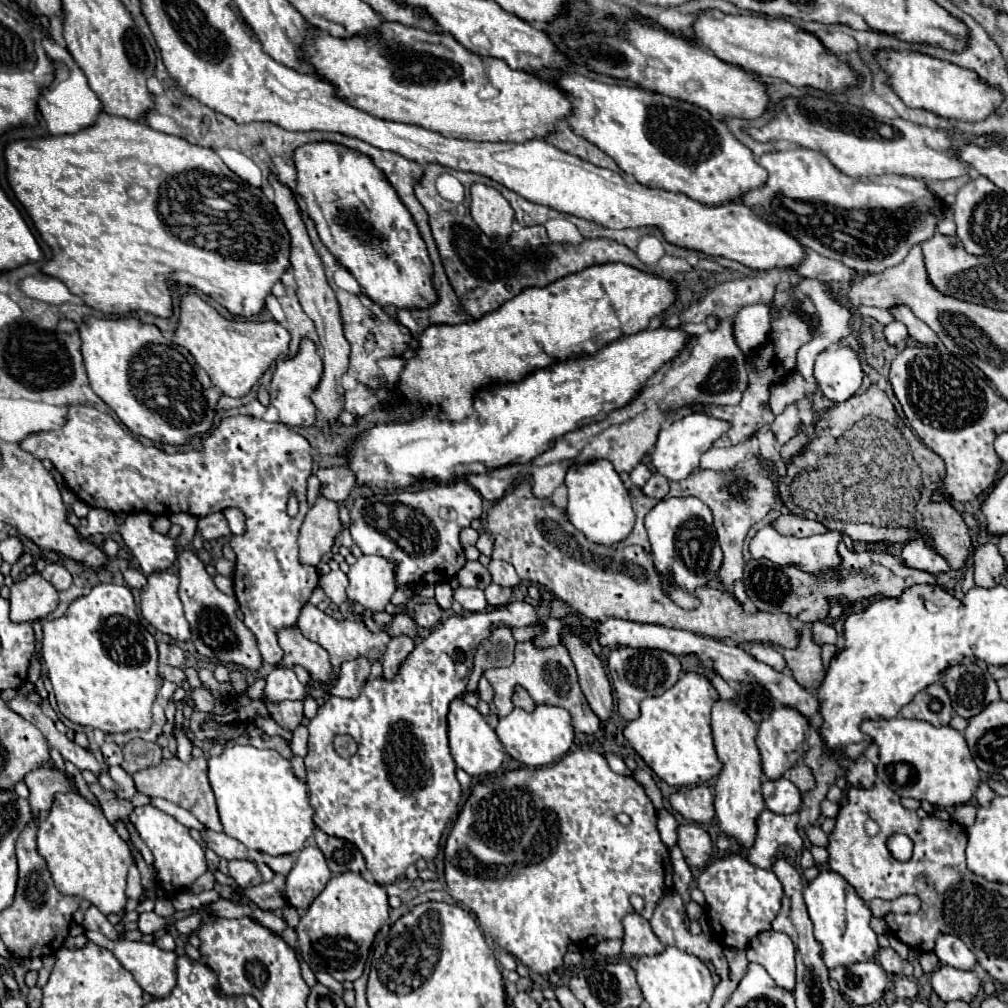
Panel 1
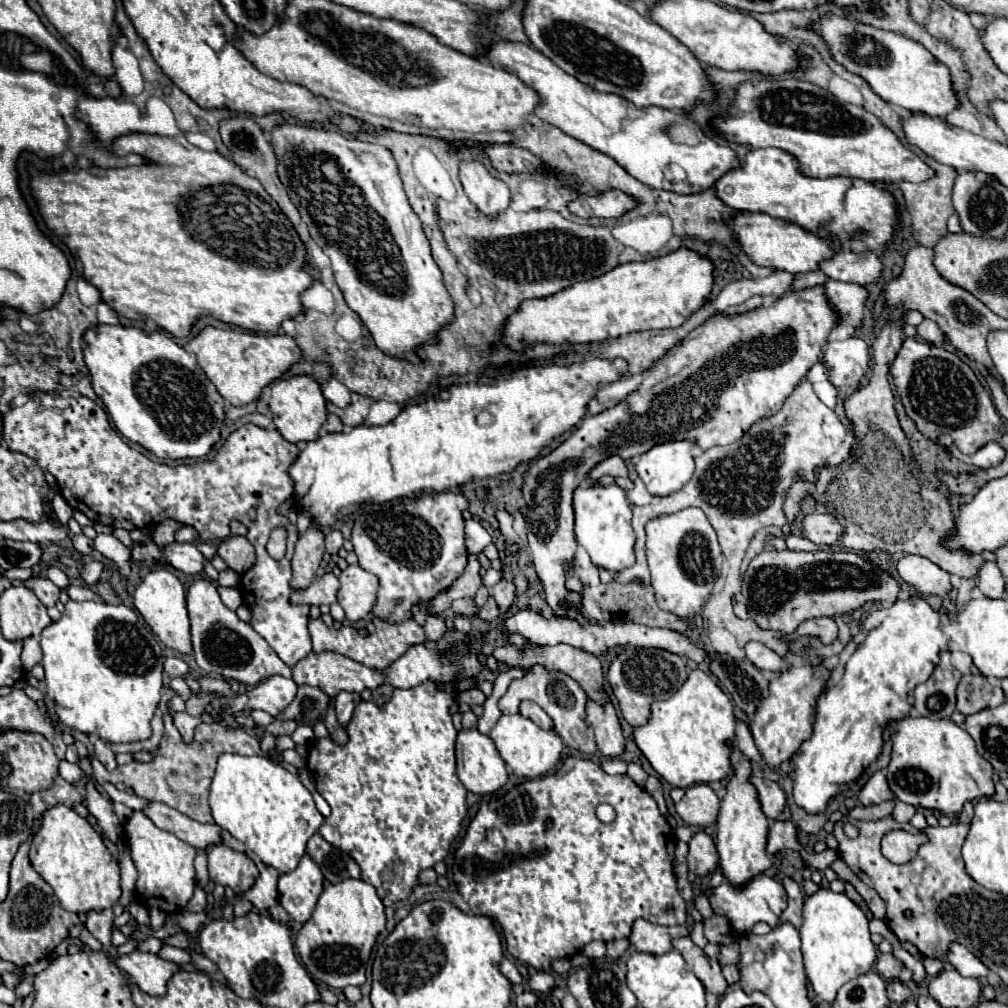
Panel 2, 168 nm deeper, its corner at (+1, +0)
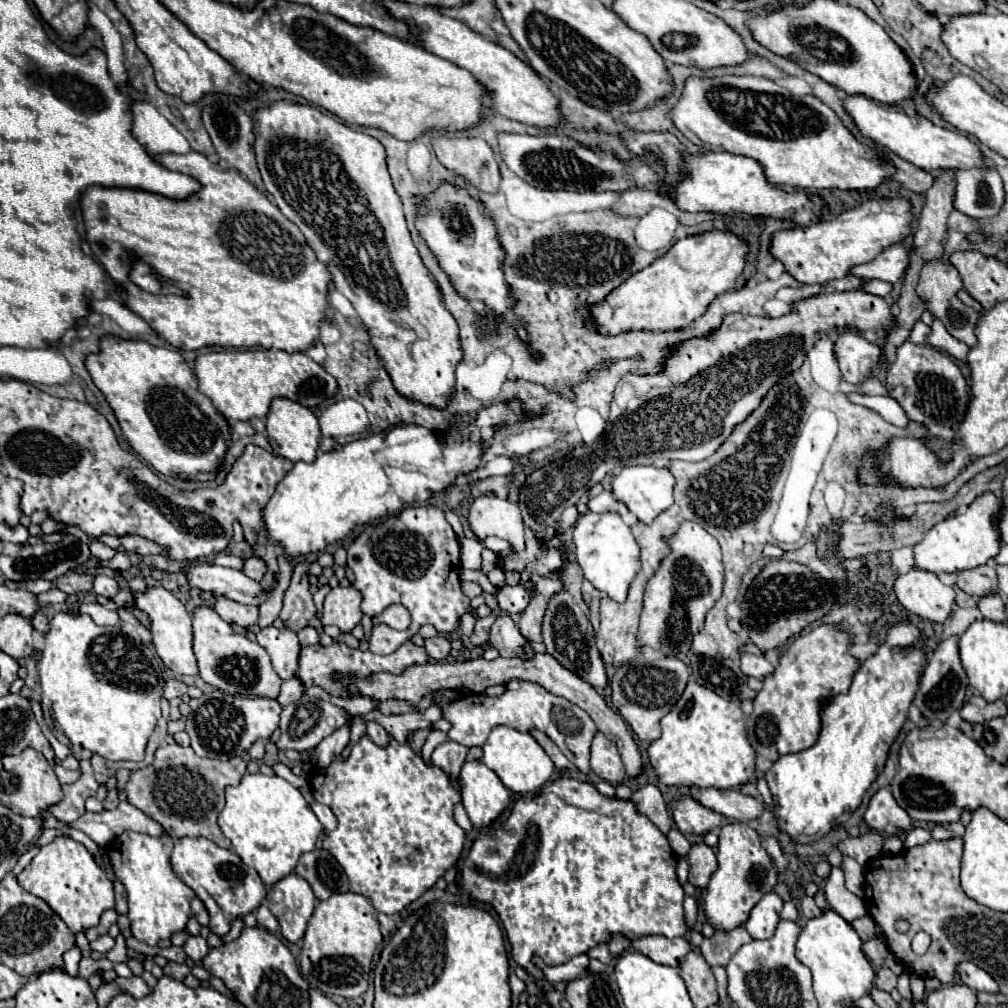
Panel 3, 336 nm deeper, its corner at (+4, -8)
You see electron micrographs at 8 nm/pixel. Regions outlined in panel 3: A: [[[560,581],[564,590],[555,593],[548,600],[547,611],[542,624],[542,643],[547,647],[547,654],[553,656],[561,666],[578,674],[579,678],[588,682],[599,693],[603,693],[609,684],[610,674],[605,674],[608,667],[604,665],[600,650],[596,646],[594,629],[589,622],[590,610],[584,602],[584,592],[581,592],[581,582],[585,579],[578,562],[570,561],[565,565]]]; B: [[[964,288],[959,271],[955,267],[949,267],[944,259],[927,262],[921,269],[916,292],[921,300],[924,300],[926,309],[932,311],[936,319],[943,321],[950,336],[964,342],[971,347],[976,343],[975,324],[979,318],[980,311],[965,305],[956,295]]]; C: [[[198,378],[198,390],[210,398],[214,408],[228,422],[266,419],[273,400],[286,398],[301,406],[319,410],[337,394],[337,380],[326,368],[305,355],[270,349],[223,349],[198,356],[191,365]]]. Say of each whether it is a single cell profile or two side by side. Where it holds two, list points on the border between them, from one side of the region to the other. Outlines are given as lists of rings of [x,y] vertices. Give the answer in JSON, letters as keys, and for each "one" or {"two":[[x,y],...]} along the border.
{"A":"one","B":"one","C":"one"}

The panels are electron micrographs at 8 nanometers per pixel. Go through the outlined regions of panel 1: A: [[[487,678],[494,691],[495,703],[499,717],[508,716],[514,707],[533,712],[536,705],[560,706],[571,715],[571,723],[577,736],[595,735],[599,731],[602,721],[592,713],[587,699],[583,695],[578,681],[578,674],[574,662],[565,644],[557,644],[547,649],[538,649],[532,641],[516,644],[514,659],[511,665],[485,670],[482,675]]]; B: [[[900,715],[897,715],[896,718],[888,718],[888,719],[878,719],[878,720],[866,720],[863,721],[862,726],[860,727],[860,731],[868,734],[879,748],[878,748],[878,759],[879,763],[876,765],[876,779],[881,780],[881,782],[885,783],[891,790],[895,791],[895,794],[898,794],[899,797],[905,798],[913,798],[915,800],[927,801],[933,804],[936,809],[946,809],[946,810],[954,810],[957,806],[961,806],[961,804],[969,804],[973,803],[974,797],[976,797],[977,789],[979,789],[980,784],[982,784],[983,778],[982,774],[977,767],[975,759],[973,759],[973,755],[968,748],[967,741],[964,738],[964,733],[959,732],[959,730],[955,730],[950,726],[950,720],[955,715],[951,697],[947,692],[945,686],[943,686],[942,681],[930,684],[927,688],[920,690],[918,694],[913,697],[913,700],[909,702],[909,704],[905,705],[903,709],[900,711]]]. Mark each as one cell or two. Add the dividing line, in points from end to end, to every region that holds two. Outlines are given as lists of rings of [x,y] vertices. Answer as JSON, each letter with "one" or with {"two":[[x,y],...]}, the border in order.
{"A":{"two":[[536,704],[526,691],[518,685],[513,690],[511,696],[514,706]]},"B":{"two":[[900,714],[908,718],[924,719],[936,726],[949,725]]}}

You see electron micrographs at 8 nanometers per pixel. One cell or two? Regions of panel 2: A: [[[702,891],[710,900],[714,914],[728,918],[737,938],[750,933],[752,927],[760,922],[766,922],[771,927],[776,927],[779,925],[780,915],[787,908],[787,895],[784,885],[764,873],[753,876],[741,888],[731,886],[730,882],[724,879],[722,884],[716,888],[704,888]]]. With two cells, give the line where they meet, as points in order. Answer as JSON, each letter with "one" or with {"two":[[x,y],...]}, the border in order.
{"A":"one"}

